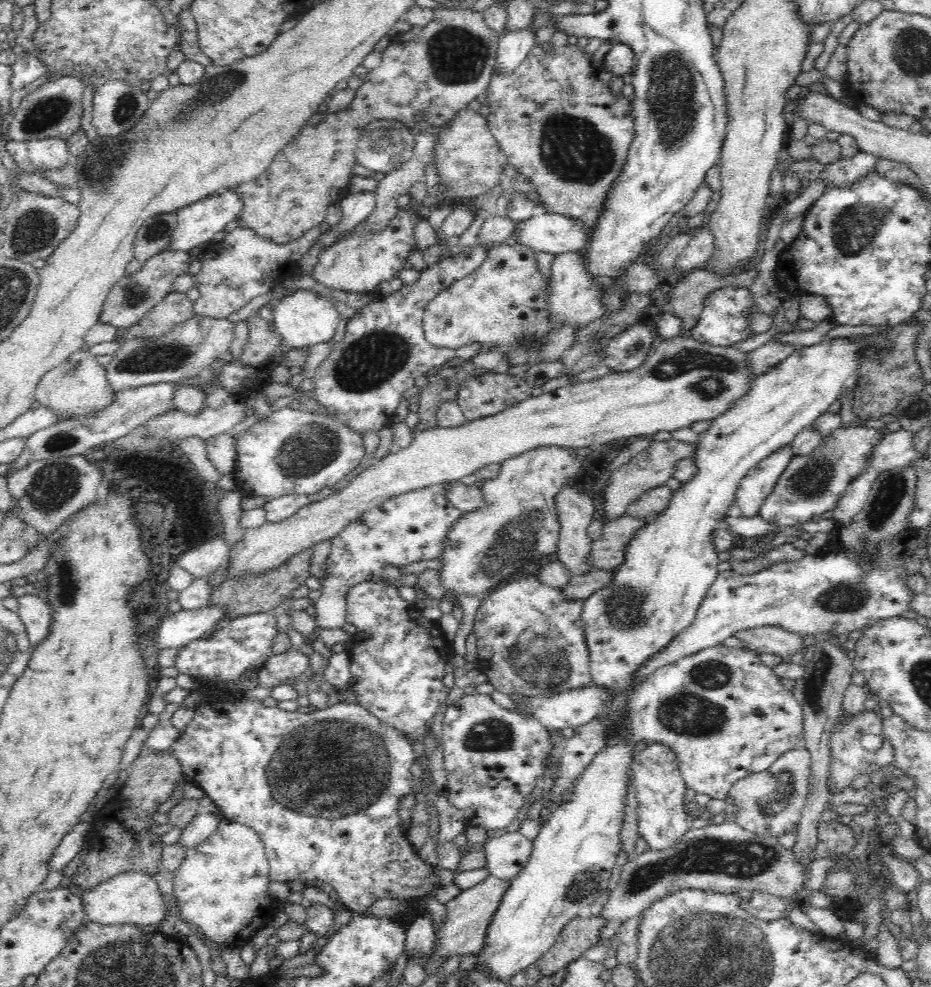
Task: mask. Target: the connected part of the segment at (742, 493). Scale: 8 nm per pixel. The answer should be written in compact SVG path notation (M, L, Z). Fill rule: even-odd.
M786 445L761 460L739 482L735 503L746 517L759 515L764 499L772 492L778 477L792 458L792 447Z

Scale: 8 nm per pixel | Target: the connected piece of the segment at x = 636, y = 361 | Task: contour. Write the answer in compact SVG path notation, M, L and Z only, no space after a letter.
M644 323L629 326L614 338L606 341L606 344L604 344L604 358L602 363L609 368L613 368L616 373L638 368L644 364L653 343L654 334L650 327L644 325Z

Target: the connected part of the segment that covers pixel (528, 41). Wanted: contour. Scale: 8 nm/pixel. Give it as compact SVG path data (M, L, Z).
M528 24L524 30L512 30L506 32L499 40L495 70L501 74L514 72L523 60L526 60L530 51L534 48L534 34Z

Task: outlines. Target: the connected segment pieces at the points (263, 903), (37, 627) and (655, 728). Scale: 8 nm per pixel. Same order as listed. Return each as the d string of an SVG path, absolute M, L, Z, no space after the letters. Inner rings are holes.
M222 818L218 828L202 844L186 851L175 872L173 895L178 901L179 916L189 925L199 926L207 938L218 944L243 946L250 941L267 920L278 911L269 890L270 865L260 835L252 828Z
M21 594L18 603L18 615L24 622L30 645L36 649L50 635L53 612L38 595Z
M723 644L716 647L704 648L702 651L696 652L691 656L683 657L681 660L675 661L673 664L668 664L663 668L658 668L651 676L648 676L640 686L636 687L634 694L630 696L630 700L625 704L625 712L627 712L627 723L625 729L621 732L621 738L625 738L625 742L649 742L666 744L670 747L676 757L678 757L678 767L685 780L686 786L692 788L698 794L708 794L712 799L725 799L729 796L730 789L739 780L746 778L749 774L768 770L781 757L782 754L793 749L798 749L805 745L805 740L802 736L804 713L802 705L797 702L792 691L787 690L781 682L781 679L775 674L773 668L764 666L758 654L752 651L740 650L740 648L726 648ZM756 710L761 712L761 715L756 715Z

